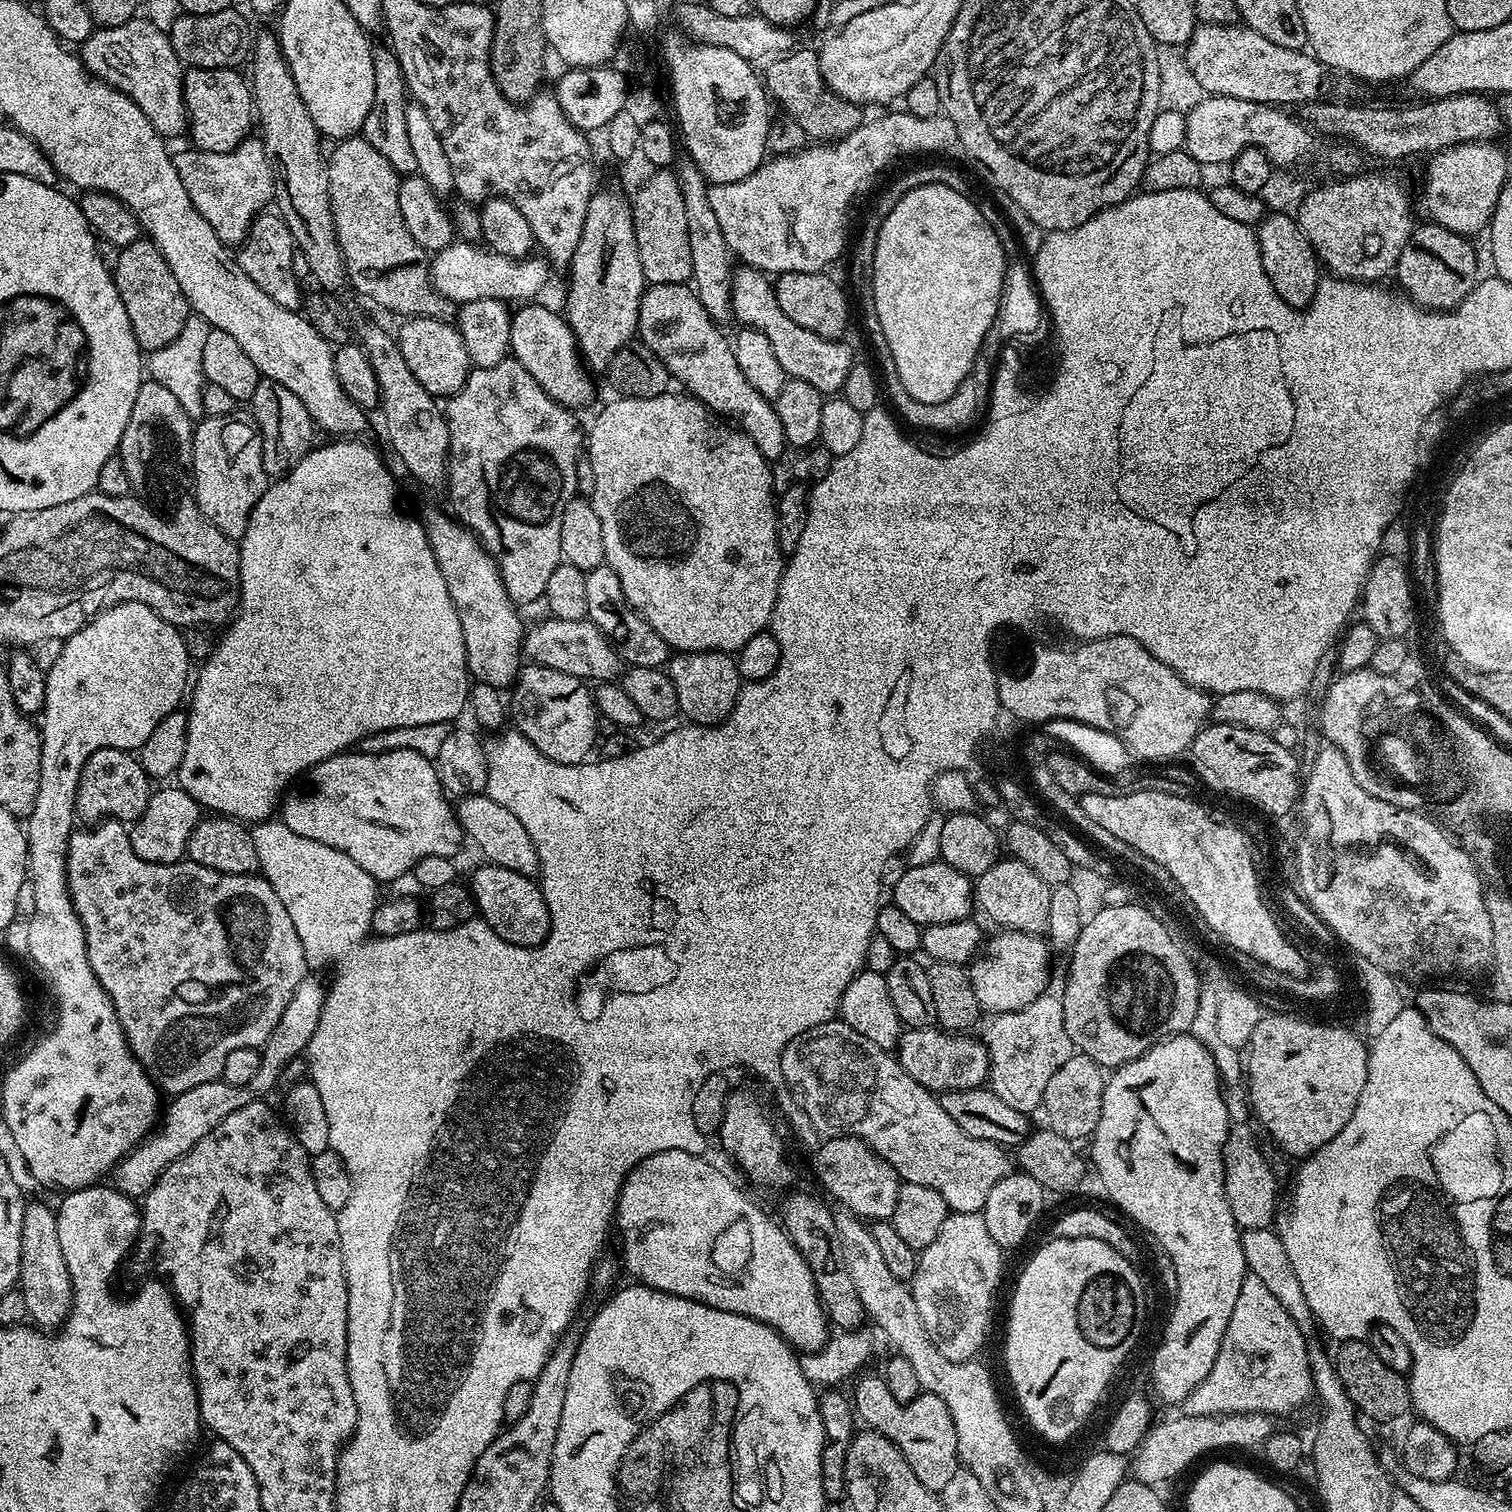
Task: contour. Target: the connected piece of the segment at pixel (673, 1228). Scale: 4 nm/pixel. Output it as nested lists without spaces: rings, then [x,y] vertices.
[[[662,1150],[641,1162],[630,1172],[620,1188],[620,1197],[616,1200],[614,1213],[614,1228],[620,1231],[620,1252],[624,1255],[624,1268],[632,1275],[633,1281],[645,1284],[666,1294],[681,1296],[687,1300],[697,1300],[699,1304],[708,1304],[711,1308],[726,1310],[730,1314],[749,1316],[769,1324],[783,1340],[788,1341],[793,1349],[801,1353],[817,1352],[830,1339],[830,1321],[825,1313],[824,1305],[820,1303],[820,1295],[812,1277],[810,1266],[802,1258],[802,1254],[794,1246],[794,1242],[784,1233],[783,1227],[775,1219],[772,1220],[743,1192],[724,1172],[719,1172],[704,1156],[686,1154],[686,1150]]]

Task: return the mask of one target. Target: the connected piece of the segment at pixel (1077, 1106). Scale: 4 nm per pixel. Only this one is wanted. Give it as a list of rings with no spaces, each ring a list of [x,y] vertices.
[[[1073,1054],[1061,1068],[1050,1077],[1042,1113],[1048,1119],[1047,1127],[1073,1142],[1087,1141],[1098,1126],[1102,1114],[1102,1094],[1104,1093],[1105,1069],[1095,1064],[1089,1056]]]

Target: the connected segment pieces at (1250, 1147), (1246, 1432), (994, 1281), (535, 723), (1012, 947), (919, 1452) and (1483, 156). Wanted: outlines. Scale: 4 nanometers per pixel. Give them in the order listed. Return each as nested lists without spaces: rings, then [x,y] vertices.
[[[1233,1123],[1228,1129],[1228,1137],[1224,1143],[1224,1193],[1226,1202],[1230,1202],[1230,1214],[1234,1214],[1234,1222],[1244,1232],[1273,1227],[1277,1219],[1276,1182],[1278,1176],[1271,1173],[1266,1166],[1265,1159],[1258,1150],[1258,1141],[1247,1123]]]
[[[1235,1412],[1225,1416],[1172,1416],[1169,1420],[1157,1419],[1144,1435],[1144,1440],[1130,1460],[1130,1472],[1143,1484],[1160,1486],[1163,1480],[1180,1476],[1199,1456],[1216,1452],[1219,1448],[1259,1449],[1274,1431],[1273,1417],[1264,1412]]]
[[[949,1212],[938,1238],[919,1253],[910,1287],[928,1335],[951,1360],[970,1360],[984,1344],[992,1320],[992,1299],[1004,1272],[1005,1253],[990,1238],[980,1212]]]
[[[535,662],[521,667],[510,688],[510,720],[546,758],[559,764],[583,764],[598,744],[594,692],[585,681]]]
[[[1008,929],[998,932],[988,952],[977,957],[968,968],[970,983],[979,1007],[990,1014],[1020,1010],[1045,995],[1049,989],[1050,978],[1050,954],[1051,947],[1048,942],[1039,935],[1010,931]]]
[[[861,1375],[855,1381],[855,1384],[857,1383],[856,1393],[851,1393],[850,1396],[855,1415],[859,1419],[861,1416],[868,1423],[865,1425],[869,1429],[882,1433],[887,1440],[894,1442],[900,1448],[900,1453],[904,1455],[906,1462],[910,1462],[910,1470],[914,1470],[918,1482],[922,1482],[922,1486],[926,1486],[926,1490],[939,1494],[946,1486],[946,1482],[953,1477],[954,1472],[962,1466],[958,1454],[958,1434],[954,1434],[954,1418],[950,1418],[950,1410],[946,1406],[946,1402],[942,1402],[942,1398],[938,1398],[932,1392],[921,1391],[920,1395],[901,1405],[894,1398],[894,1394],[890,1394],[883,1375],[863,1376]]]
[[[1473,142],[1442,148],[1431,157],[1424,172],[1424,189],[1418,196],[1418,208],[1424,211],[1425,221],[1452,227],[1477,235],[1492,223],[1498,194],[1509,179],[1508,156],[1500,152],[1499,143]]]

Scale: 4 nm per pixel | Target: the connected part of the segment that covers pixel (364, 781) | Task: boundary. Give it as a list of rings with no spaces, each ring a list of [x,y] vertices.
[[[349,750],[341,752],[339,756],[331,756],[328,760],[323,760],[322,763],[308,769],[303,780],[304,785],[300,788],[301,793],[292,790],[283,797],[282,812],[284,808],[284,816],[282,816],[282,823],[290,826],[290,830],[294,830],[294,834],[302,834],[302,838],[314,838],[314,842],[322,842],[322,846],[330,846],[334,850],[346,854],[346,858],[354,858],[354,862],[358,862],[358,866],[362,866],[362,870],[366,870],[366,874],[373,876],[377,882],[396,880],[399,876],[406,875],[407,872],[409,875],[415,869],[416,864],[422,862],[422,858],[427,856],[455,857],[454,854],[459,850],[460,843],[465,843],[466,833],[460,827],[460,819],[454,811],[453,801],[449,799],[444,788],[440,785],[435,763],[428,756],[418,754],[414,750],[390,750],[389,752]]]

